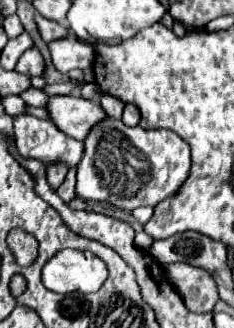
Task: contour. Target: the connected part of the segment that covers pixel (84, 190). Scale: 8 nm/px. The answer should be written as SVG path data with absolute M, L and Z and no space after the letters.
M105 119L85 139L85 153L77 165L75 193L87 201L105 201L125 211L141 205L155 207L179 191L190 168L190 147L179 135L167 129L127 127L123 121Z

